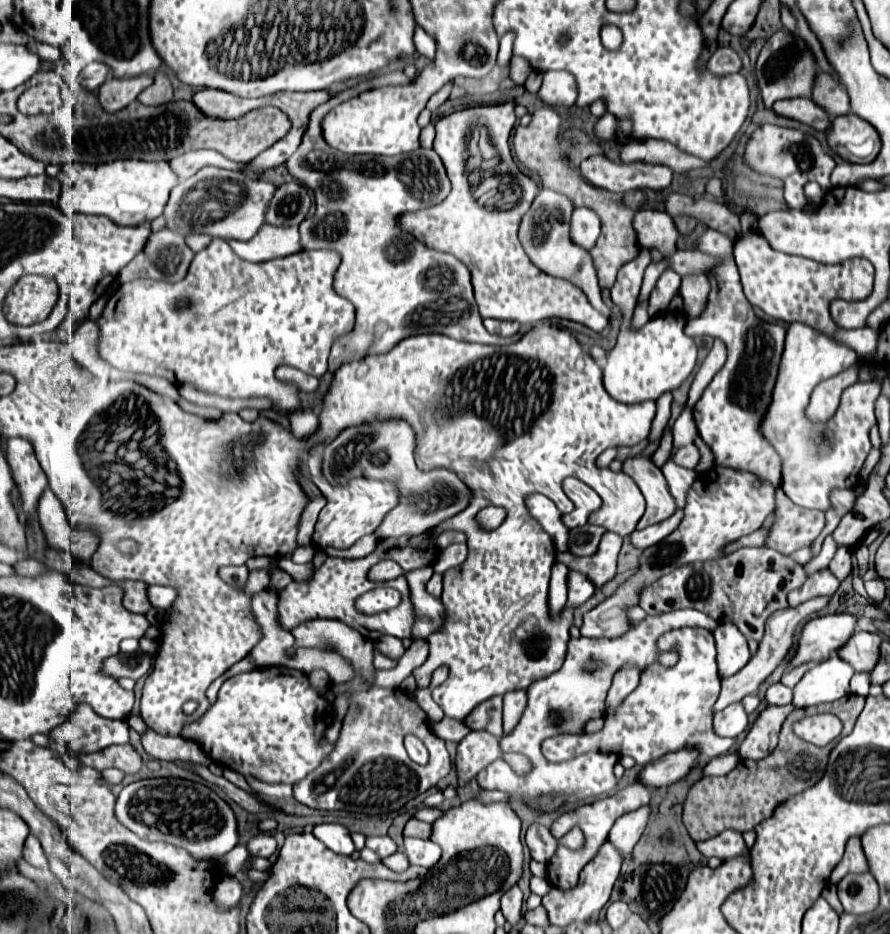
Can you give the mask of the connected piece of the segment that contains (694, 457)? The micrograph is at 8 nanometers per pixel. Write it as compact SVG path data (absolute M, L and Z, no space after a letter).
M692 444L692 446L682 446L682 448L678 448L678 450L674 452L674 462L676 462L678 466L696 468L698 460L700 460L700 452L698 452L698 448L696 448L694 444Z

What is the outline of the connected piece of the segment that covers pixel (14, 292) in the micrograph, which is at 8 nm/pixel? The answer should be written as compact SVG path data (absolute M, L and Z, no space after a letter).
M28 274L18 278L18 282L10 288L10 294L6 296L4 302L4 314L6 320L12 324L34 326L28 320L43 321L52 311L62 309L56 306L58 306L58 294L50 294L50 280L44 276Z

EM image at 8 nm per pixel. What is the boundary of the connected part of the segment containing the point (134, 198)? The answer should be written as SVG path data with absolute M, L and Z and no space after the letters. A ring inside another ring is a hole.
M116 160L108 164L64 164L56 176L62 182L58 208L70 214L100 214L120 226L138 226L138 222L154 220L162 214L170 190L178 178L166 162Z

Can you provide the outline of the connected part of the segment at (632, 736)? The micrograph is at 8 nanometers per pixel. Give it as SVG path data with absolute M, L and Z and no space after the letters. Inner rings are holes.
M678 628L666 632L658 640L658 650L678 650L680 660L672 668L660 664L642 670L640 684L622 700L614 714L604 714L604 728L594 734L560 734L560 738L546 738L542 754L550 762L564 762L586 752L632 756L638 766L644 766L660 756L682 750L702 748L698 762L708 762L726 754L734 742L718 738L712 730L712 710L720 694L720 676L716 668L714 636L706 628ZM662 668L662 670L654 670Z

